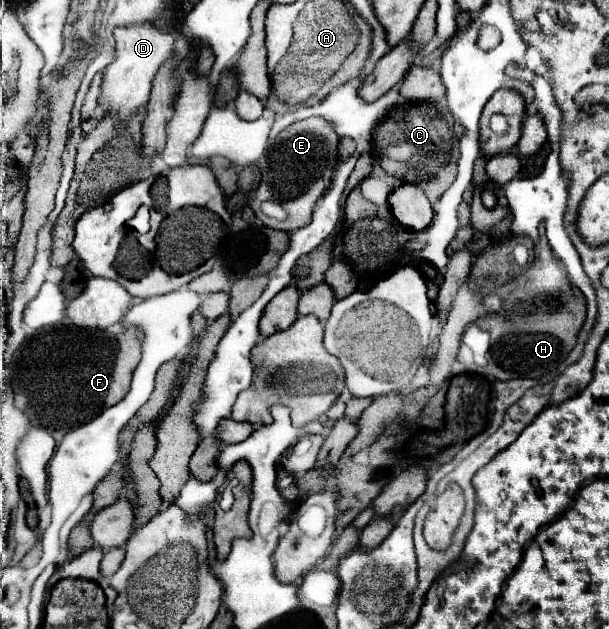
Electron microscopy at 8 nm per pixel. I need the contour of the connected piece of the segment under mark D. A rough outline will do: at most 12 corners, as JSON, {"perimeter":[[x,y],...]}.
{"perimeter":[[153,23],[115,27],[103,113],[141,113],[177,37]]}

